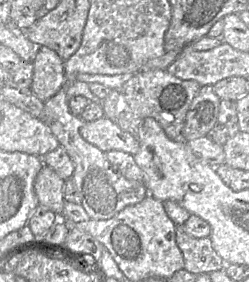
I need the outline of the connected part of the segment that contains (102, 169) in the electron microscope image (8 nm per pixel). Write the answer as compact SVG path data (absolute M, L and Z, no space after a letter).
M67 83L48 101L45 102L42 121L51 130L65 149L75 166L71 177L81 197L82 205L91 219L107 220L125 207L135 205L148 196L144 183L131 181L113 169L106 153L87 142L80 133L85 121L75 116L69 106Z

